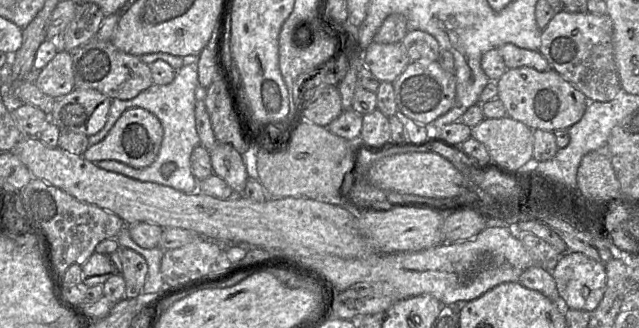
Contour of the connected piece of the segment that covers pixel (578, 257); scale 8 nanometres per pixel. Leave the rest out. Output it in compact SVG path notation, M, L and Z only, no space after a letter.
M566 252L552 271L560 297L568 309L593 312L607 284L605 265L582 253Z

